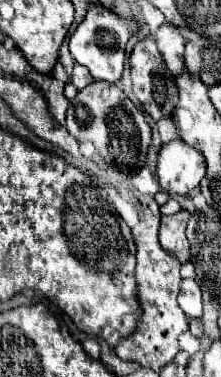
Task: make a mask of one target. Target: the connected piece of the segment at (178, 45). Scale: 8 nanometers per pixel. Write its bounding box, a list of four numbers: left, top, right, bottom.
[156,24,184,76]

